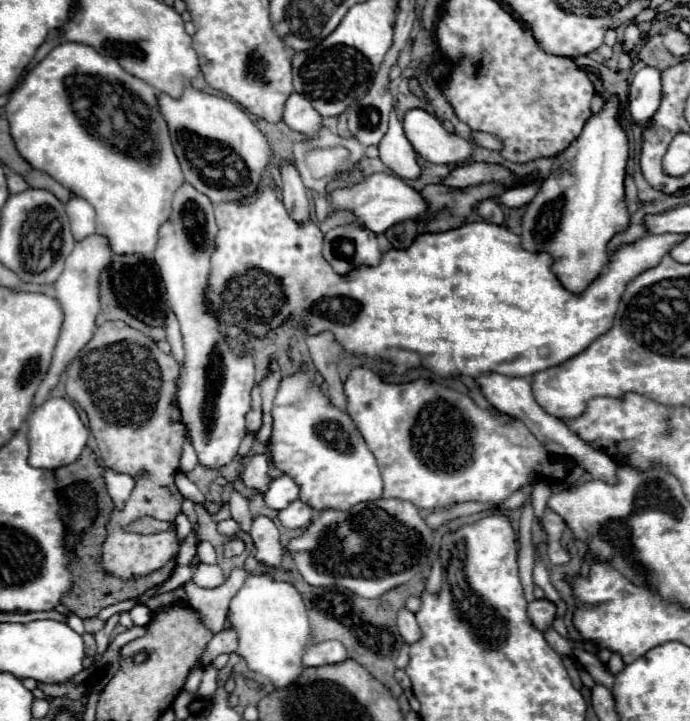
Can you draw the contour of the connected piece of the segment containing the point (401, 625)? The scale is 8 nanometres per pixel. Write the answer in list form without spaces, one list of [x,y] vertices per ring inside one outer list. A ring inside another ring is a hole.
[[[402,607],[398,611],[398,629],[406,643],[414,643],[420,639],[420,627],[416,623],[416,615],[412,611],[408,611],[406,607]]]

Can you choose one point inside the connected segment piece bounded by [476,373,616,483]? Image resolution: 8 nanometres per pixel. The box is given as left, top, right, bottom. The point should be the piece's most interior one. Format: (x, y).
(512, 395)

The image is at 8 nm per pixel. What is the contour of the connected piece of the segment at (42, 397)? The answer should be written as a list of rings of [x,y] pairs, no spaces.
[[[96,233],[78,241],[74,251],[68,255],[68,261],[64,263],[64,271],[54,283],[54,297],[60,301],[62,311],[64,311],[62,333],[60,333],[60,339],[54,349],[52,365],[34,395],[32,407],[42,405],[50,397],[50,391],[58,385],[62,371],[70,365],[70,361],[76,357],[76,353],[92,339],[94,329],[96,329],[96,317],[102,307],[100,305],[100,273],[104,269],[108,269],[108,261],[112,261],[112,257],[114,257],[114,253],[108,245],[108,237],[100,237]]]

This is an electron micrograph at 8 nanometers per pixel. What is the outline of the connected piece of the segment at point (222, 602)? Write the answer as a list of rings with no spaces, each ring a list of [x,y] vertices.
[[[234,569],[224,584],[216,589],[198,587],[194,581],[184,585],[188,593],[188,605],[202,613],[204,625],[216,635],[220,631],[220,613],[228,613],[228,601],[242,587],[248,573],[244,569]]]

